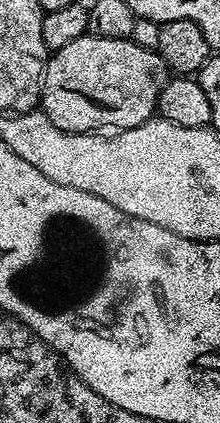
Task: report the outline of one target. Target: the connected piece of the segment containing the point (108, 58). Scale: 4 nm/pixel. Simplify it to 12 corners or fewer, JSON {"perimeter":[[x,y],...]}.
{"perimeter":[[85,34],[49,55],[67,132],[137,128],[169,79],[156,50]]}

